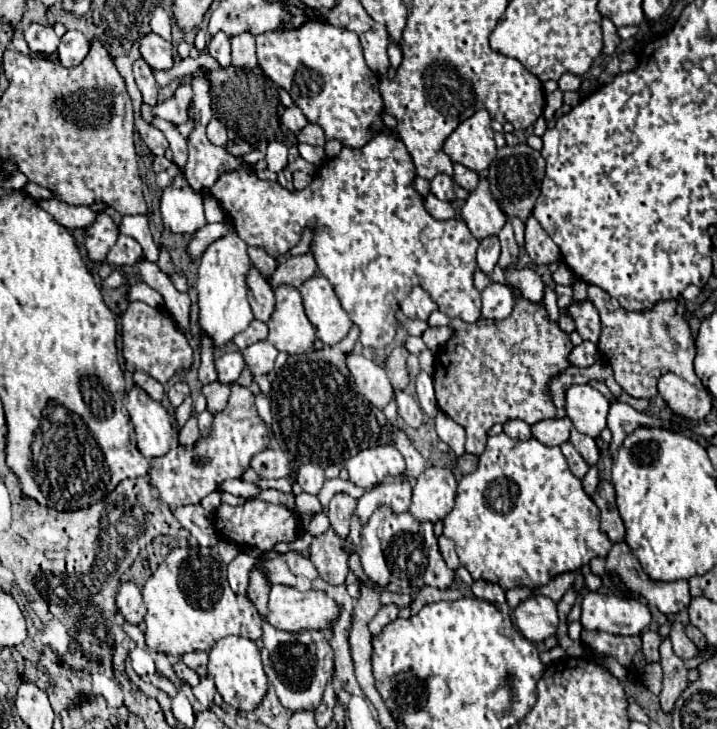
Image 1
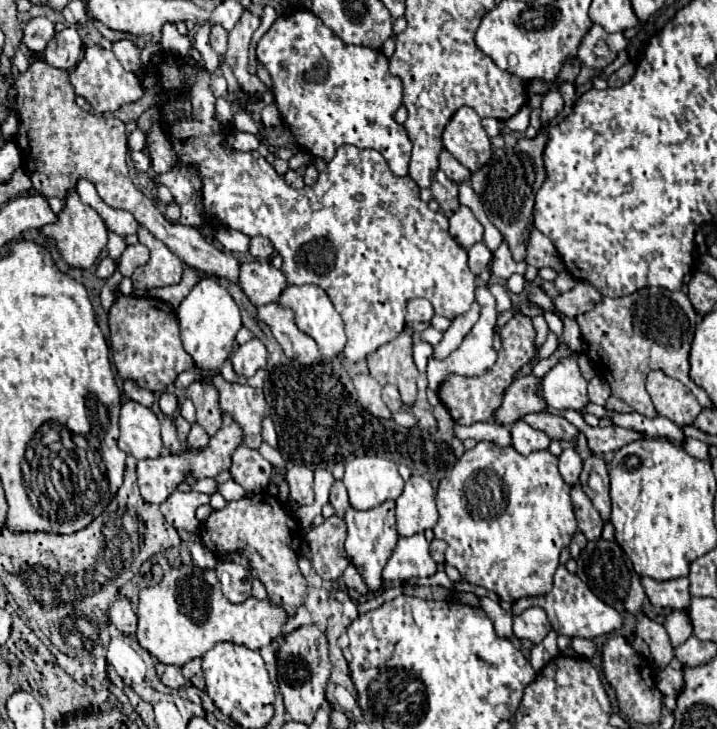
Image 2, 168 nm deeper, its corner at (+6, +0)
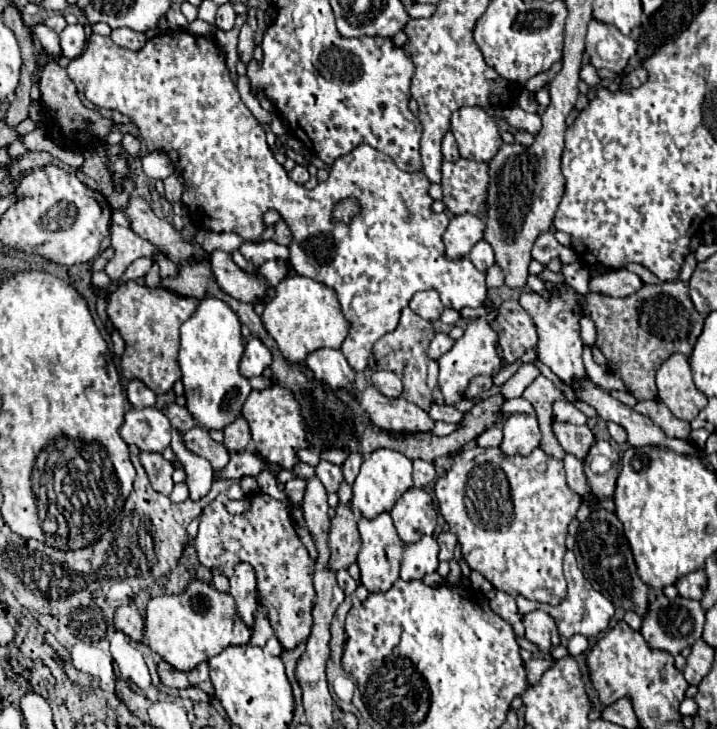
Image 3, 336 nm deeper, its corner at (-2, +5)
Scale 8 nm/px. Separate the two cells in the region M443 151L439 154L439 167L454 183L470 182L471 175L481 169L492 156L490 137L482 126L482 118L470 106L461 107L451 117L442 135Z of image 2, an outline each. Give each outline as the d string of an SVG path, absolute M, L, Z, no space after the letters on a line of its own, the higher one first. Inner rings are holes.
M470 106L461 107L451 117L443 130L442 144L471 174L492 156L490 137L482 126L482 118Z
M443 148L443 151L441 151L441 154L439 154L439 167L438 169L441 169L441 171L445 172L445 176L448 176L448 178L454 183L464 183L464 182L470 182L471 179L471 171L467 169L467 167L461 165L453 155L450 155L450 153Z

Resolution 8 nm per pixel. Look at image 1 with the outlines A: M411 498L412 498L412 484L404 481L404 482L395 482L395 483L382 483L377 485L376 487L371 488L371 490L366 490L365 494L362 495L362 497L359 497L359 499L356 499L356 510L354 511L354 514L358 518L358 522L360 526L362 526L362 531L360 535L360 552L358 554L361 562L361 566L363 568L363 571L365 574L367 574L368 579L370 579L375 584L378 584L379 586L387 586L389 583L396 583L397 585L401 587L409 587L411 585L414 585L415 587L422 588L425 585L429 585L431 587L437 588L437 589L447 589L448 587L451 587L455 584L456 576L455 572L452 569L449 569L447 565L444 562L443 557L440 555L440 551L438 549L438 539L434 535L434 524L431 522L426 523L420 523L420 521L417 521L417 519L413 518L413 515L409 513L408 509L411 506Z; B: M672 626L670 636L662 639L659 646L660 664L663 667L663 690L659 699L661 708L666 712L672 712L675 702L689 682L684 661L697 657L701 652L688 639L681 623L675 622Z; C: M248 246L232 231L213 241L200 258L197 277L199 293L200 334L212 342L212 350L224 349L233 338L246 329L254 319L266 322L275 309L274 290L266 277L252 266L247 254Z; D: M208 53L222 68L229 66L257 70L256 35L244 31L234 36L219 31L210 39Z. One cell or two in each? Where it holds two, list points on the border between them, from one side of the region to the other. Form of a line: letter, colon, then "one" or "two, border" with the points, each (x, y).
A: two, border (407, 511), (396, 513), (387, 506), (382, 505), (370, 516), (363, 526)
B: two, border (670, 636), (672, 650), (683, 661)
C: two, border (251, 265), (246, 272), (245, 285), (246, 298), (255, 318)
D: two, border (230, 36), (231, 51), (231, 65)

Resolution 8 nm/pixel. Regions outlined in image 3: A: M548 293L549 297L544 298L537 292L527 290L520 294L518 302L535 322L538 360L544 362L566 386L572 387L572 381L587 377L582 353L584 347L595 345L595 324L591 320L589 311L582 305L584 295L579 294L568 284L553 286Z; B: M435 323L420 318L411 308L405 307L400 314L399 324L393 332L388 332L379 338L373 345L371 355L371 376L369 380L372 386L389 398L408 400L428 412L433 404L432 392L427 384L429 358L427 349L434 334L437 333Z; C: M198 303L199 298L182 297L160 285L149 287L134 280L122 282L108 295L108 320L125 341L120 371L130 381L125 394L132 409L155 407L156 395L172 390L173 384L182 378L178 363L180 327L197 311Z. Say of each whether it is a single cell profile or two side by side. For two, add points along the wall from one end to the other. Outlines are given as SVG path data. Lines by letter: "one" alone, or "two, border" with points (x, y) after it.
A: two, border (589, 317), (584, 316), (579, 321), (579, 335), (584, 346)
B: two, border (371, 370), (382, 369), (392, 371), (402, 384), (401, 397)
C: two, border (129, 380), (139, 379), (155, 395)

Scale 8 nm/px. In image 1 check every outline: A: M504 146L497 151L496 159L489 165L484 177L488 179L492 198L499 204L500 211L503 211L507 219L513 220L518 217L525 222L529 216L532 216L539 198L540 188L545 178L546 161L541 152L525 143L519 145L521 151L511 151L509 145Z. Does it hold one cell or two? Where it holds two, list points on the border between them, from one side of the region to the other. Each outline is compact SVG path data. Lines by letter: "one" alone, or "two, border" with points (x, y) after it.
A: one

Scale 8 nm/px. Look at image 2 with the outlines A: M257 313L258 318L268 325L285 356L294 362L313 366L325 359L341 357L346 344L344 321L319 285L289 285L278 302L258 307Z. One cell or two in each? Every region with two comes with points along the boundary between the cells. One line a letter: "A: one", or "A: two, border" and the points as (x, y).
A: two, border (278, 303), (288, 306), (293, 311), (294, 322), (316, 342), (318, 350), (325, 358)

